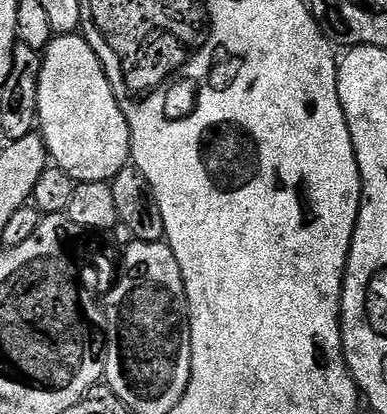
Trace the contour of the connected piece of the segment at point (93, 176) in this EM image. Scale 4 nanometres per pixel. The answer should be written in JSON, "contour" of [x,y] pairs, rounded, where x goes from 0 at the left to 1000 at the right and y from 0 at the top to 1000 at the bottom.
{"contour":[[[207,80],[140,89],[111,123],[96,290],[103,329],[127,362],[134,399],[163,406],[163,415],[173,415],[173,425],[183,425],[196,442],[289,442],[292,428],[318,403],[336,399],[333,295],[307,261],[292,208],[282,200],[256,135],[245,135],[235,106]]]}

